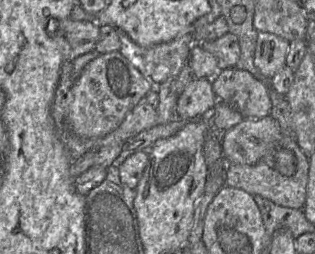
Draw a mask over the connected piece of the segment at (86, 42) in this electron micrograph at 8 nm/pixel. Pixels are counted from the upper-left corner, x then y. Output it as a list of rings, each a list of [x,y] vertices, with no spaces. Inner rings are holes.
[[[70,18],[60,20],[57,26],[63,31],[69,43],[67,62],[95,49],[100,36],[100,26],[89,21],[74,21]]]

